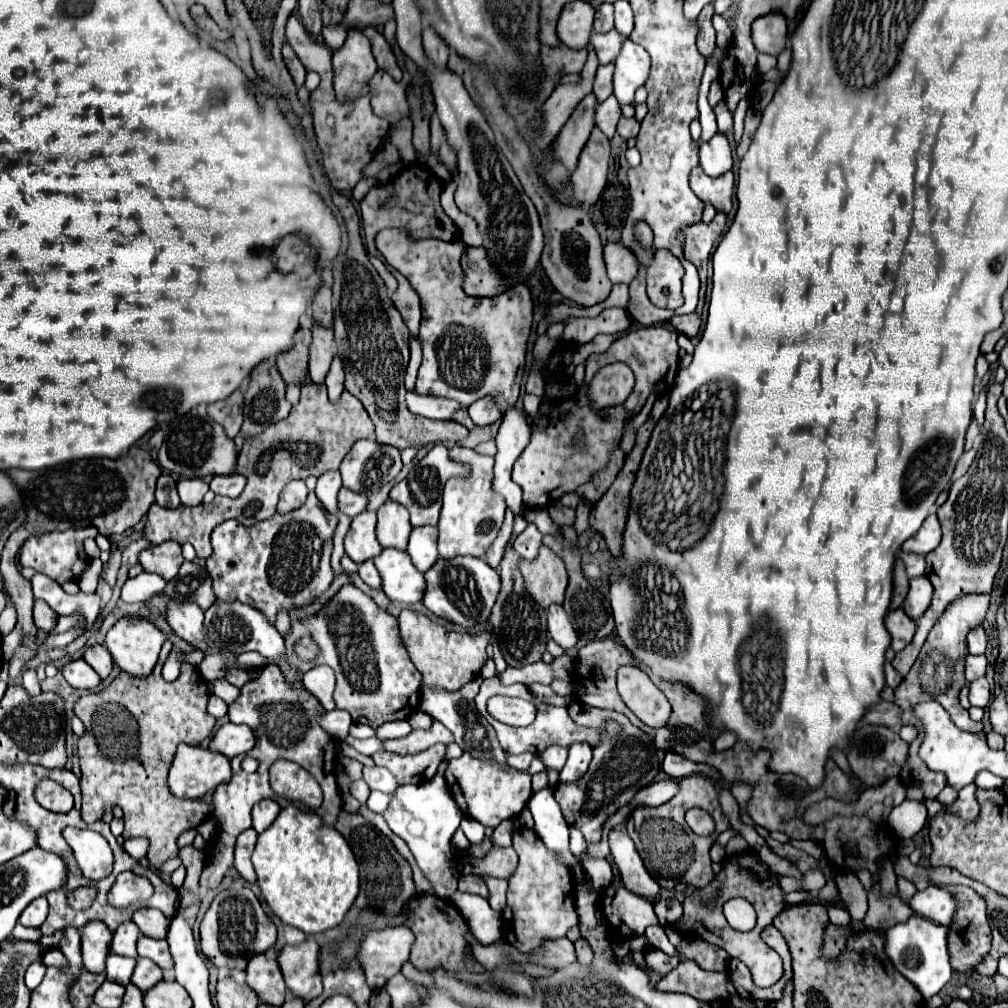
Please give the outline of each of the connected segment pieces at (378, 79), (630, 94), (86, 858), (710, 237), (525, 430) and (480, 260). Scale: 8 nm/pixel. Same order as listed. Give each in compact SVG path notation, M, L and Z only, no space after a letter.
M376 71L370 79L372 109L378 117L384 117L388 123L398 123L404 117L410 117L410 107L406 101L406 89L402 83L396 83L386 71Z
M626 39L614 63L616 63L614 95L620 101L620 105L632 105L636 89L642 87L648 79L650 55L646 53L644 47Z
M66 829L64 839L72 847L86 879L100 881L112 873L112 849L100 833L92 829Z
M716 213L712 223L696 223L684 229L684 257L692 261L702 275L702 281L706 281L706 267L708 267L708 257L712 253L714 241L724 233L726 227L726 215Z
M508 409L504 421L496 435L496 465L494 465L494 479L492 489L500 493L514 515L524 515L526 507L522 503L522 489L512 481L512 465L516 457L524 451L526 443L530 441L530 425L526 425L524 411Z
M468 247L468 251L462 257L462 271L462 289L466 295L496 297L508 287L508 283L502 281L502 277L490 265L486 251L482 251L482 247Z

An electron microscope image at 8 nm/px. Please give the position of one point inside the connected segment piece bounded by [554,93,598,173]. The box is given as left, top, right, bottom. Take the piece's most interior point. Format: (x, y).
(575, 133)

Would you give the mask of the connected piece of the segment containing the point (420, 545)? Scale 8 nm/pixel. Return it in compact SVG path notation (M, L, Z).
M414 527L412 529L410 543L408 543L408 555L412 557L412 563L420 573L426 573L438 561L436 541L438 541L436 527Z

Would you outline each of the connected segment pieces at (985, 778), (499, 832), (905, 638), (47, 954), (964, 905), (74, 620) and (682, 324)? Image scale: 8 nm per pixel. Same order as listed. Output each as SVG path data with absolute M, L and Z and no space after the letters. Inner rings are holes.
M982 771L974 779L974 785L978 785L980 789L996 789L996 787L1004 785L1004 779L998 777L998 775L994 775L994 773L990 773L990 771Z
M506 819L502 821L494 833L492 833L492 845L496 847L510 847L512 845L512 831L518 829L518 821L516 819Z
M896 609L896 611L888 613L886 629L888 629L890 637L892 637L892 649L898 653L912 641L914 633L916 633L916 621L910 619L904 613L904 609Z
M46 949L42 955L42 961L46 967L64 967L66 965L66 957L58 949Z
M944 887L944 889L950 889L950 893L958 897L958 913L954 913L954 925L948 927L948 951L950 951L952 969L956 969L958 973L968 973L968 971L974 971L990 951L992 929L988 927L986 903L972 889L964 889L964 887Z
M70 615L70 617L60 617L60 619L58 619L58 625L56 625L56 629L54 629L52 633L66 633L66 631L70 631L72 627L76 627L80 619L84 621L84 617L82 617L82 615Z
M692 313L692 315L674 315L670 319L672 327L678 331L678 333L684 333L686 337L696 337L696 333L700 331L700 325L702 325L702 317L700 313Z

